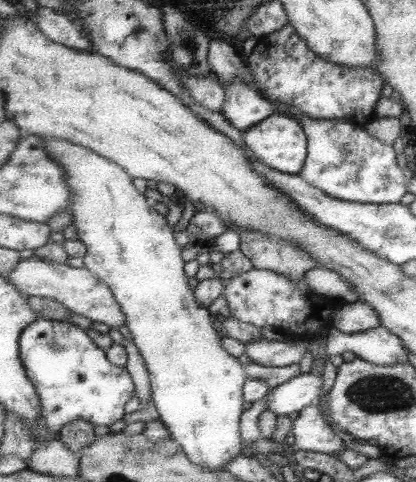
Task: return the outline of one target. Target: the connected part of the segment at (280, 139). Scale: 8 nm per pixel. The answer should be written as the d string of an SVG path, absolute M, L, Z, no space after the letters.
M274 113L257 126L243 132L244 142L265 165L286 174L301 174L308 156L308 134L299 122L288 115Z

